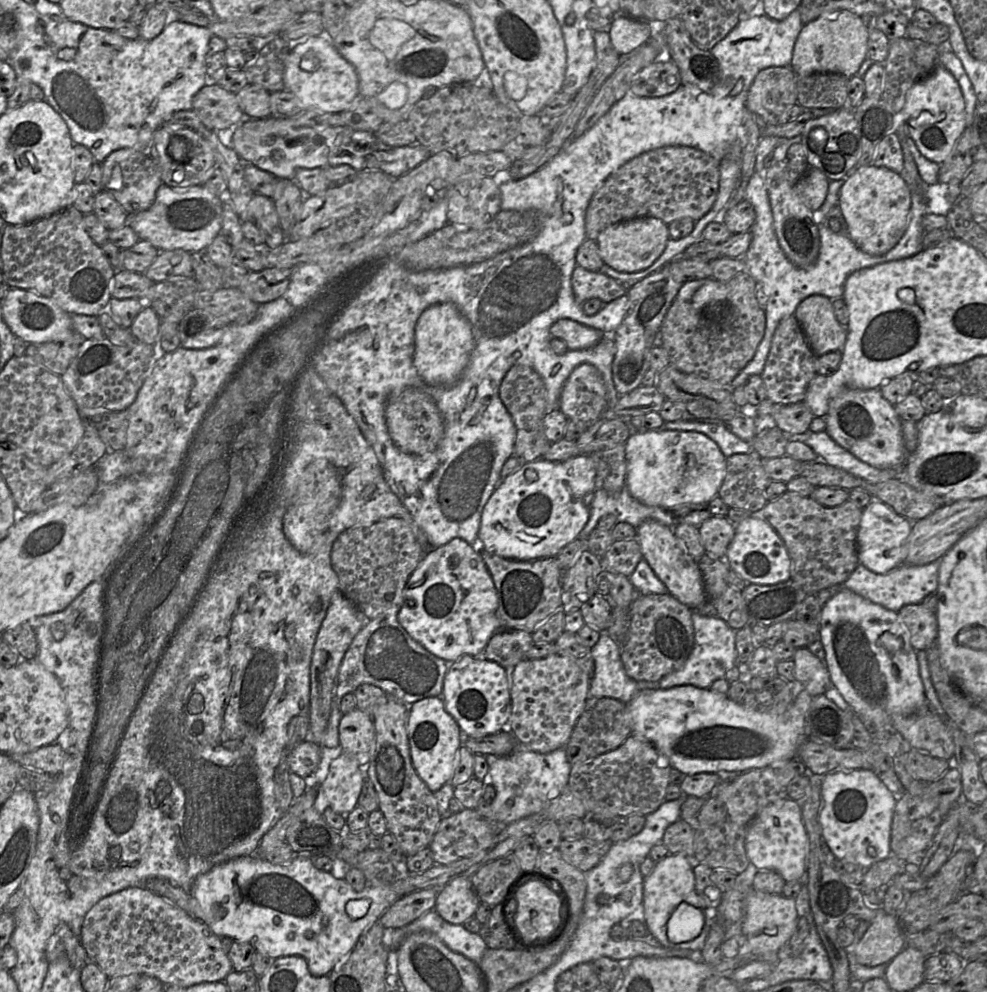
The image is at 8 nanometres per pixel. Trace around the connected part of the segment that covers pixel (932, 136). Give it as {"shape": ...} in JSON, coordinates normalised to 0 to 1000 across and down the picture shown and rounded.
{"shape":[[[953,66],[921,90],[913,114],[919,136],[937,159],[949,165],[959,160],[979,127],[978,103],[973,87],[967,77]]]}

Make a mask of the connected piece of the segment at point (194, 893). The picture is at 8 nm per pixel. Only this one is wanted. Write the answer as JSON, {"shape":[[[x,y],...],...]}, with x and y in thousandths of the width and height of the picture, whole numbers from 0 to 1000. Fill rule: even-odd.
{"shape":[[[261,862],[246,863],[218,873],[213,878],[201,883],[190,896],[196,906],[194,918],[196,924],[211,932],[214,939],[222,945],[232,945],[240,950],[251,951],[259,957],[259,961],[281,967],[287,964],[302,963],[311,969],[312,977],[317,984],[333,983],[337,976],[355,962],[367,940],[380,928],[404,905],[404,902],[394,893],[372,893],[366,898],[359,897],[348,885],[341,885],[334,879],[328,879],[318,874],[312,864],[299,862],[290,871],[278,872]]]}

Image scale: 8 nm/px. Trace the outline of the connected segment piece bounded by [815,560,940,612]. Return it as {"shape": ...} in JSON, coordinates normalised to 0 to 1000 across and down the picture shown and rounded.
{"shape":[[[952,565],[937,570],[913,569],[899,578],[890,579],[870,568],[856,587],[834,594],[826,601],[833,612],[840,603],[858,593],[896,613],[910,617],[919,609],[933,608],[940,599],[949,596],[951,572]]]}

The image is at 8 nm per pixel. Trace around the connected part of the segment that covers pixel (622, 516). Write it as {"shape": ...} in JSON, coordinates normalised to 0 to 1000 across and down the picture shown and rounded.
{"shape":[[[635,492],[624,498],[612,493],[603,493],[597,512],[597,524],[585,541],[593,548],[599,536],[605,531],[607,523],[615,518],[620,518],[626,526],[637,527],[643,532],[656,523],[665,524],[678,532],[688,528],[680,514],[651,508],[641,502]]]}

